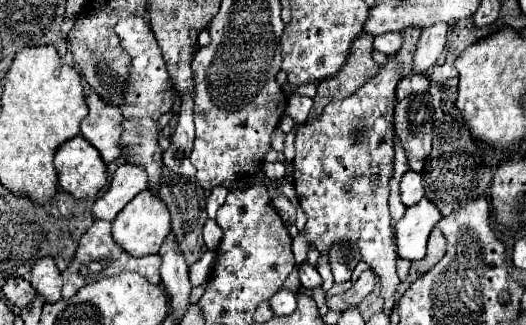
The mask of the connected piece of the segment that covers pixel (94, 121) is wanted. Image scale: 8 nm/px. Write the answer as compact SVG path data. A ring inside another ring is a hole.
M88 94L88 108L90 114L82 120L82 136L98 148L102 160L112 164L122 156L120 132L122 132L122 114L120 108L106 104L98 98L98 94Z

